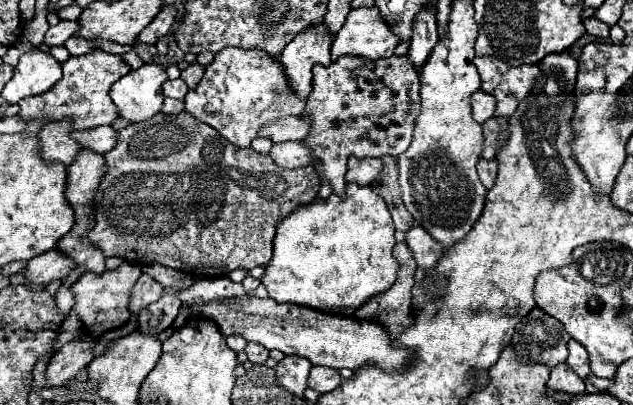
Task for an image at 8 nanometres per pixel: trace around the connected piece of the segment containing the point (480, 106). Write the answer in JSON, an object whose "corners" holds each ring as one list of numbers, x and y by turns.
{"corners":[[478,89,478,91,472,95,472,111,474,111,474,119,476,119,478,123,484,123,486,119,490,119,492,113,494,113,494,107,496,107,494,95,484,93,482,89]]}

